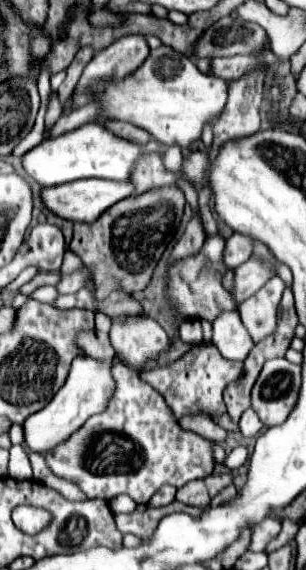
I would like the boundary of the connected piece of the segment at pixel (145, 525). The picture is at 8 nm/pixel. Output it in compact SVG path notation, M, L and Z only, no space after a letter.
M171 502L171 504L161 506L161 508L149 508L149 506L147 506L143 512L135 510L135 512L131 512L131 514L117 514L117 516L115 516L115 524L117 524L117 530L119 530L121 534L131 532L131 534L135 534L135 536L139 536L139 538L149 538L149 536L153 534L153 530L157 528L159 520L161 520L163 516L167 516L169 512L189 512L189 514L193 514L193 516L197 516L197 514L201 514L203 510L185 506L185 504L181 504L181 502Z

